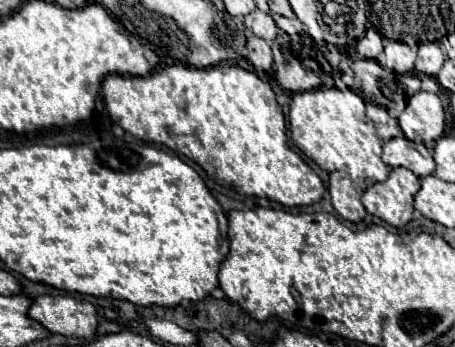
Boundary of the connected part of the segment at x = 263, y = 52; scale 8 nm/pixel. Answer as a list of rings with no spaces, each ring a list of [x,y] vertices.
[[[247,31],[247,51],[249,51],[249,61],[255,65],[255,69],[263,69],[263,71],[271,69],[273,53],[265,39],[255,37],[253,33]]]

